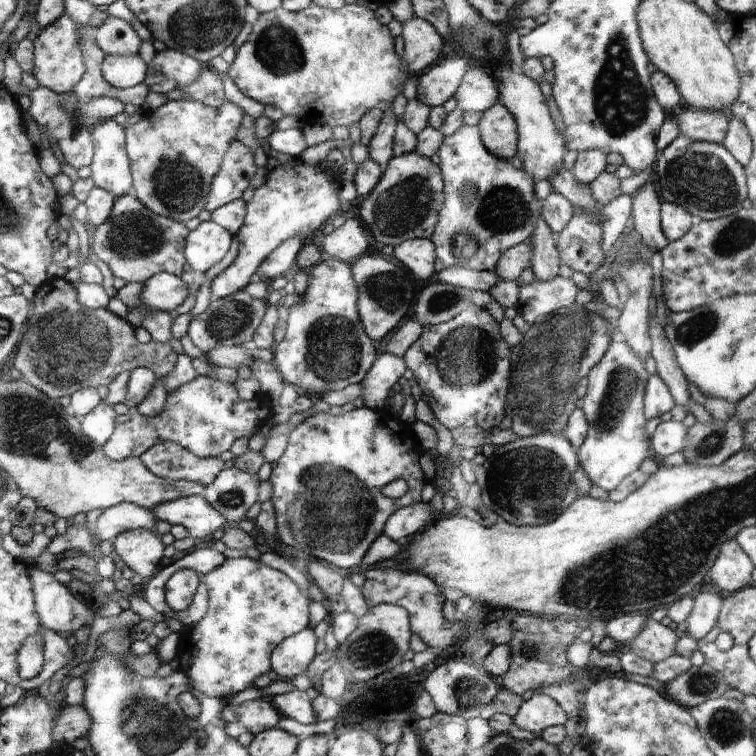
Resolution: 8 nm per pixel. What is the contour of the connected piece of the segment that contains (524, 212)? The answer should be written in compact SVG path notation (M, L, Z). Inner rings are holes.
M462 125L452 136L443 136L438 149L440 168L444 168L444 192L447 200L444 212L439 212L440 224L436 223L436 236L429 239L435 244L435 253L442 269L456 266L480 271L494 271L499 259L510 248L528 240L538 227L542 204L534 194L534 181L525 170L516 170L512 162L494 156L484 148L477 125Z

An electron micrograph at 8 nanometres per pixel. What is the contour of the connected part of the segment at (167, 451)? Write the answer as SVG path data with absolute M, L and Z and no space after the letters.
M174 442L157 443L139 456L156 476L170 480L190 480L205 488L222 472L225 461L220 457L202 458Z

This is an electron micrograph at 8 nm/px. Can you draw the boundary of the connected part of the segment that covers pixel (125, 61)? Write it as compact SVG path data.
M140 54L105 55L100 68L104 80L112 87L119 89L132 88L143 82L147 76L147 62Z

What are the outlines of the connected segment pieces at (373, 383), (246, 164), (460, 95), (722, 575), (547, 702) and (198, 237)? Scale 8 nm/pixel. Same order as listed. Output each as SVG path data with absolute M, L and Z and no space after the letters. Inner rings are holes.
M382 351L375 366L370 368L361 382L359 404L370 409L385 408L388 392L403 376L406 368L403 357Z
M238 140L230 142L226 156L220 164L220 172L210 185L205 209L214 212L226 203L242 199L256 169L252 150Z
M475 64L468 68L456 97L462 110L482 113L498 101L498 90L485 67Z
M735 537L724 542L715 558L714 564L708 571L709 587L717 591L738 592L752 584L751 574L755 566L746 552L740 548Z
M535 692L513 716L513 724L538 734L551 726L565 726L566 718L566 712L550 696Z
M202 221L187 236L184 252L192 270L206 272L220 262L232 242L232 234L214 221Z

